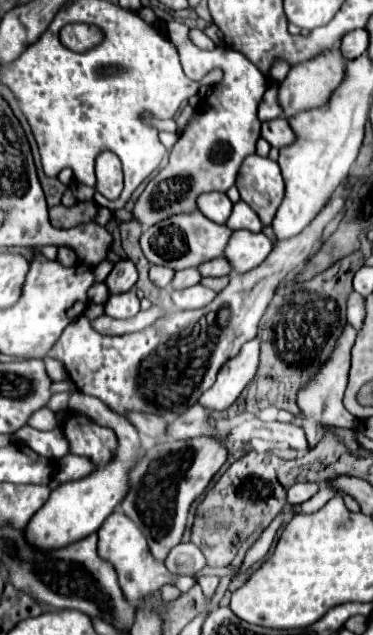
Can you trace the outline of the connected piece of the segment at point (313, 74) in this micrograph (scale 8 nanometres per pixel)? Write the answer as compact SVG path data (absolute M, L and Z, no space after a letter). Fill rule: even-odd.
M330 50L318 58L312 58L310 62L302 62L294 68L290 68L288 76L284 78L284 82L280 84L280 104L284 108L284 116L290 118L306 108L316 108L322 102L326 102L332 94L332 90L338 86L338 82L342 82L344 78L344 58L340 54L340 50Z

